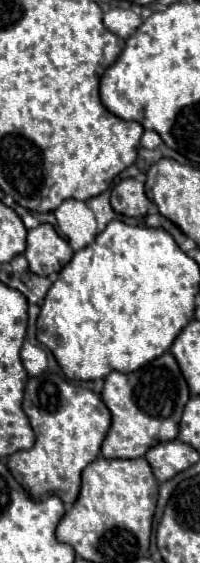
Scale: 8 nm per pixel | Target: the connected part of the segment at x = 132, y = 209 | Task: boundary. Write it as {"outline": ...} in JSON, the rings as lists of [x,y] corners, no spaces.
{"outline":[[[127,178],[127,180],[121,180],[113,188],[113,192],[111,192],[111,206],[113,206],[113,210],[117,214],[139,218],[139,216],[145,216],[149,212],[151,202],[145,196],[143,184],[133,180],[133,178]]]}

